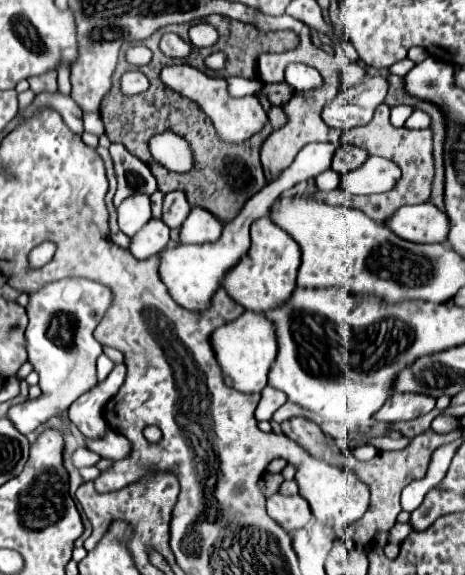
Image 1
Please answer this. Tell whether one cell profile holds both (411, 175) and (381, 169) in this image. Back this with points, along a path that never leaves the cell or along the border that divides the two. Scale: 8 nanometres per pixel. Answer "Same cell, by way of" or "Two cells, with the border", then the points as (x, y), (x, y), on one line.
Two cells, with the border (354, 195), (366, 196), (385, 193), (390, 191), (400, 180), (401, 169), (394, 161), (385, 157), (371, 155)

